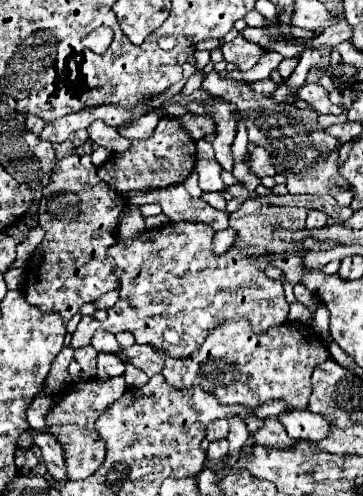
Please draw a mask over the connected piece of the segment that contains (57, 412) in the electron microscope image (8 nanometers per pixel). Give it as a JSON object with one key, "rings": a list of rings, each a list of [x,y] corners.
{"rings":[[[115,376],[113,380],[95,380],[89,378],[85,382],[71,382],[57,398],[57,402],[49,408],[45,422],[47,432],[59,438],[59,444],[65,452],[65,464],[67,464],[67,480],[85,480],[91,476],[105,460],[105,444],[99,438],[99,434],[93,428],[95,418],[123,392],[127,390],[127,384],[123,376]]]}

